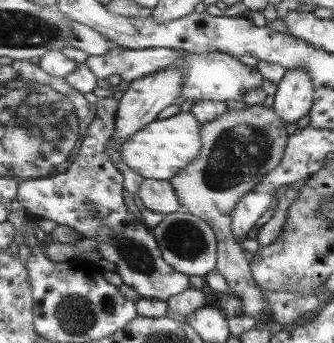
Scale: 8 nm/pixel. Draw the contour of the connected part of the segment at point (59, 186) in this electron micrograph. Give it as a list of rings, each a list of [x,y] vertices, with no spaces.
[[[104,97],[95,104],[98,107],[97,119],[89,125],[75,163],[57,177],[20,181],[17,200],[33,219],[51,219],[59,225],[72,227],[85,238],[97,241],[99,255],[115,264],[115,273],[126,286],[137,292],[139,299],[169,302],[169,299],[190,288],[189,276],[166,263],[154,230],[141,218],[136,219],[125,203],[124,175],[107,156],[107,144],[116,133],[120,101]]]

